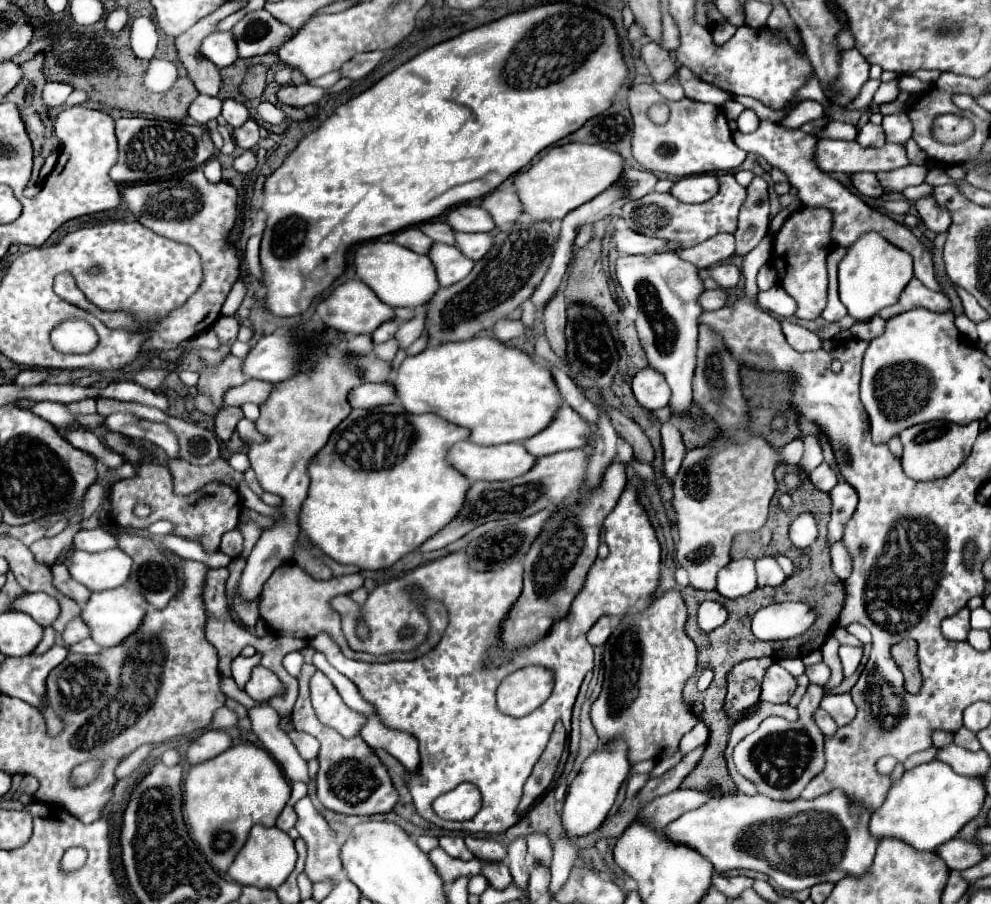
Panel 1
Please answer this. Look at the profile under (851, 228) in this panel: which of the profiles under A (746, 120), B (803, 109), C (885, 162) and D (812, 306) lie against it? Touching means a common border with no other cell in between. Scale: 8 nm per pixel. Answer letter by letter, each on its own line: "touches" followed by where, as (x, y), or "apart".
A: touches (750, 132)
B: touches (788, 127)
C: touches (817, 164)
D: touches (832, 218)

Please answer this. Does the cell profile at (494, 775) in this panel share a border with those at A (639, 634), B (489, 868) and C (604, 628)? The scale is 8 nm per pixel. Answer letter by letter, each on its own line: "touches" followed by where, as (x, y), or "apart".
A: touches (627, 612)
B: apart
C: touches (593, 624)

